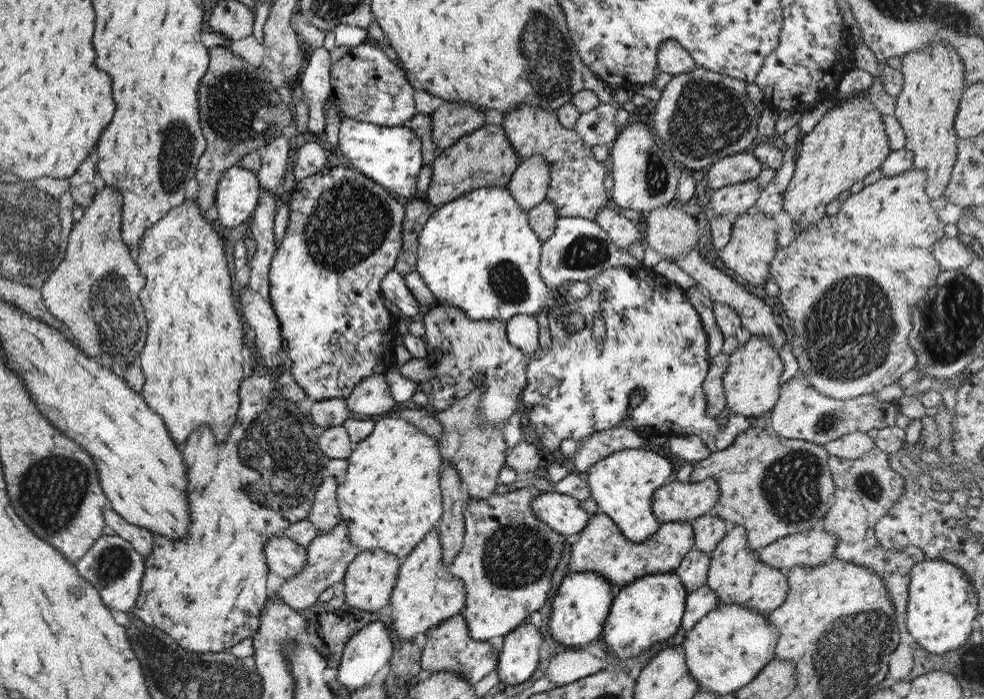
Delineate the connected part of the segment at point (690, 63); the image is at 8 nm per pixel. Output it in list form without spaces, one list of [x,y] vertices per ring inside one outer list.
[[[672,38],[664,40],[657,47],[655,65],[660,72],[667,72],[671,76],[690,71],[697,66],[689,53]]]

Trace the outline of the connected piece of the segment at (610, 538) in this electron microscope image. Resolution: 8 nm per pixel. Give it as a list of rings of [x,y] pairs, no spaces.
[[[596,512],[588,517],[588,524],[579,531],[577,541],[571,543],[569,557],[571,572],[568,573],[595,572],[616,591],[643,576],[674,572],[694,543],[690,523],[690,521],[675,521],[659,524],[651,536],[641,542],[635,542],[627,540],[606,514]]]

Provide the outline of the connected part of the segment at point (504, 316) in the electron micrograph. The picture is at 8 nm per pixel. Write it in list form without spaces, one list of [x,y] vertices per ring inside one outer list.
[[[486,186],[479,187],[471,192],[458,196],[455,200],[447,201],[441,207],[429,215],[425,225],[419,231],[418,245],[416,250],[416,270],[417,274],[423,279],[427,288],[433,293],[437,300],[437,304],[443,306],[449,305],[463,311],[470,319],[473,320],[500,320],[507,322],[515,314],[535,315],[540,312],[541,307],[547,300],[548,293],[553,293],[548,290],[548,286],[543,282],[539,274],[539,259],[541,241],[538,236],[529,228],[527,224],[527,213],[512,199],[511,193],[506,187]]]

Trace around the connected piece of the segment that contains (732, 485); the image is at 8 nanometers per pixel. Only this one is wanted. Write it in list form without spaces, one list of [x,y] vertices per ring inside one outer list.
[[[761,421],[755,422],[753,428],[739,433],[729,448],[713,452],[705,460],[694,464],[688,481],[696,483],[709,477],[717,481],[719,497],[712,513],[727,522],[728,527],[742,526],[746,530],[747,546],[751,550],[759,550],[782,536],[813,528],[824,518],[833,504],[834,492],[834,484],[827,468],[828,459],[827,450],[821,448],[821,445],[776,437]]]

